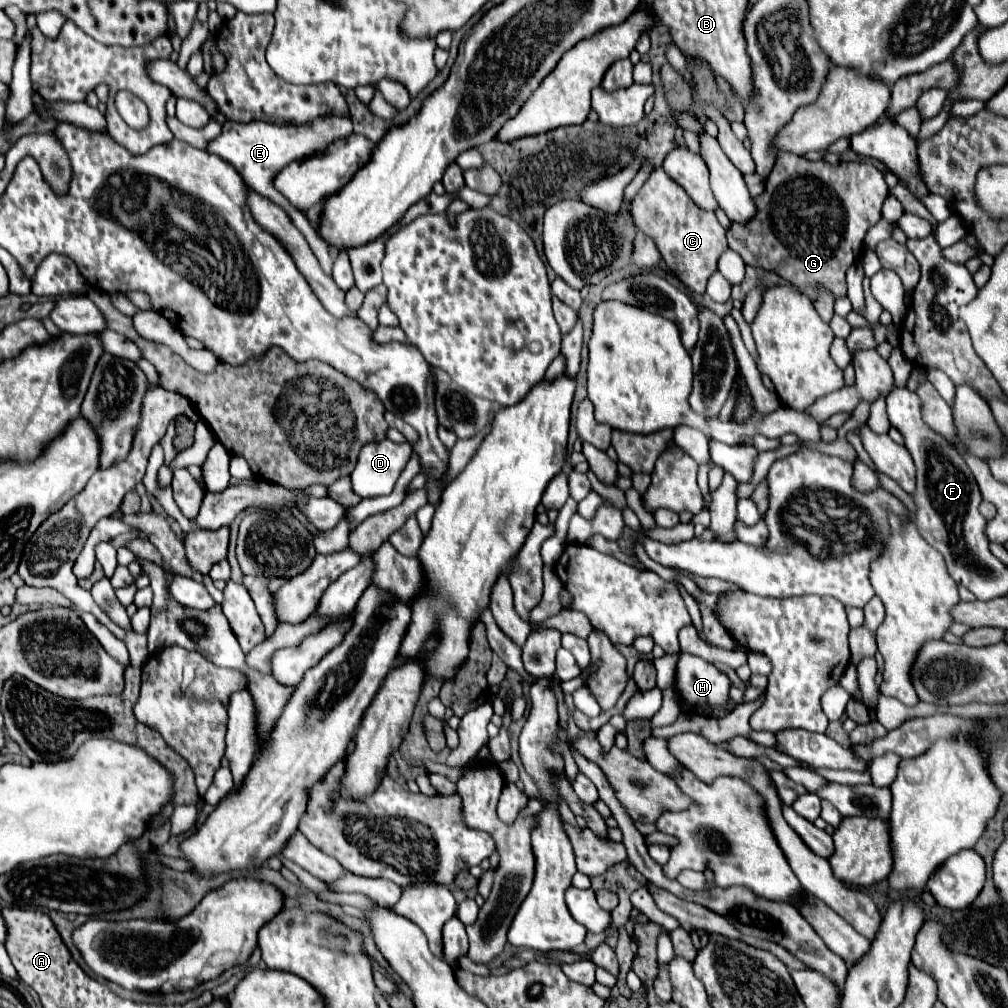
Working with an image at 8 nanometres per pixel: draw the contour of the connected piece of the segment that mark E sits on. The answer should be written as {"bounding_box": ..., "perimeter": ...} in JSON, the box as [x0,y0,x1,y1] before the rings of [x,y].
{"bounding_box":[208,114,352,276],"perimeter":[[[324,114],[324,116],[318,116],[302,126],[288,126],[288,124],[272,124],[272,122],[234,122],[234,120],[226,120],[224,126],[222,126],[222,134],[218,138],[214,138],[214,142],[210,142],[208,146],[208,152],[210,154],[218,154],[222,160],[226,160],[228,164],[232,164],[238,174],[244,178],[244,182],[254,188],[258,194],[270,198],[272,202],[276,204],[282,204],[282,208],[290,214],[292,222],[298,226],[298,230],[306,236],[314,256],[318,258],[322,270],[330,276],[332,274],[332,256],[330,256],[330,250],[326,246],[326,242],[322,242],[316,234],[316,230],[312,228],[312,224],[308,222],[308,218],[292,208],[272,186],[272,180],[274,176],[284,168],[288,166],[292,160],[302,160],[302,158],[308,158],[312,154],[318,154],[322,152],[328,144],[332,144],[334,140],[338,138],[346,138],[352,134],[352,118],[350,114]]]}

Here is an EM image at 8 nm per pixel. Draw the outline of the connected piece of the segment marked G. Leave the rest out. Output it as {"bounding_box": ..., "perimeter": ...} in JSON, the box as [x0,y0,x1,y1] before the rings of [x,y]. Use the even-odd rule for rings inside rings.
{"bounding_box":[726,154,890,300],"perimeter":[[[782,154],[774,164],[764,192],[754,198],[756,214],[748,222],[732,222],[726,230],[728,248],[736,250],[750,266],[776,272],[802,294],[818,300],[820,288],[826,288],[834,298],[846,296],[846,270],[864,254],[864,236],[870,226],[880,220],[880,208],[890,194],[884,180],[884,170],[870,162],[842,162],[838,168],[818,160],[812,162],[804,156]]]}

